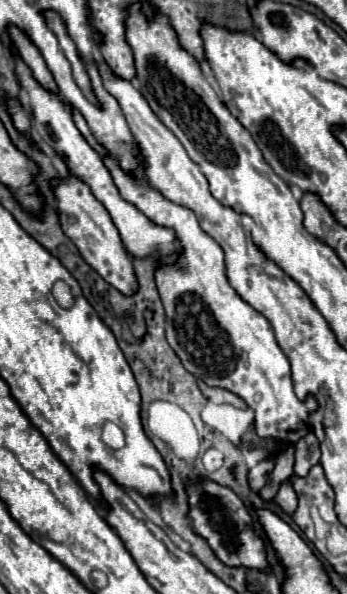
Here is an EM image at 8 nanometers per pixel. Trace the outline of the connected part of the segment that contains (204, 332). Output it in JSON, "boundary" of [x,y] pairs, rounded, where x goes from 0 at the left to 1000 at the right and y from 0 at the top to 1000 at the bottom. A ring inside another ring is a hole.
{"boundary":[[[207,184],[207,200],[259,247],[294,264],[346,328],[392,345],[438,375],[490,382],[507,392],[507,409],[524,416],[519,433],[496,446],[455,443],[444,470],[478,520],[478,571],[519,601],[530,621],[605,652],[640,652],[697,668],[738,695],[732,722],[749,739],[859,746],[882,726],[893,726],[893,695],[916,689],[916,675],[905,665],[876,675],[853,668],[836,611],[795,577],[784,547],[657,476],[640,416],[582,389],[553,352],[484,338],[421,305],[363,291],[305,247],[282,241],[225,184]]]}

